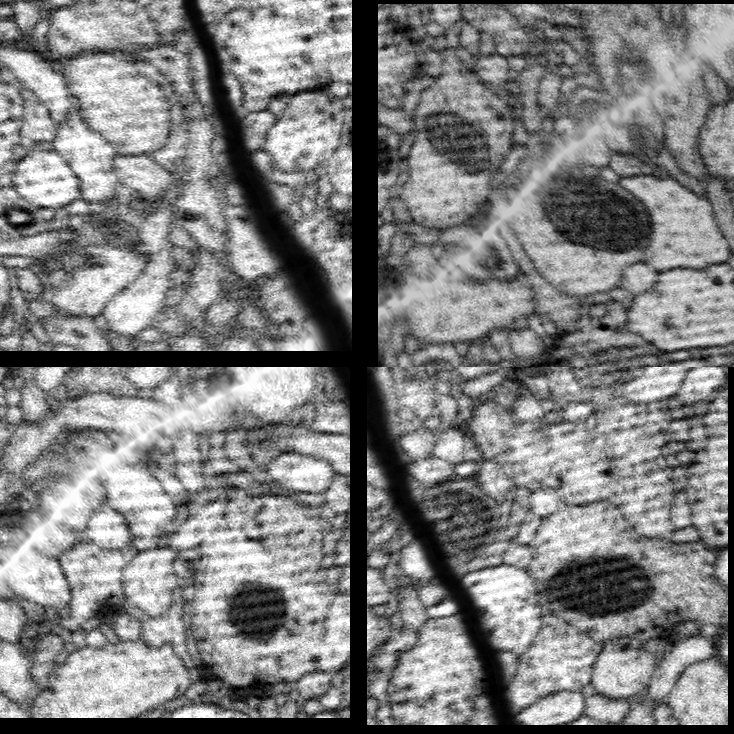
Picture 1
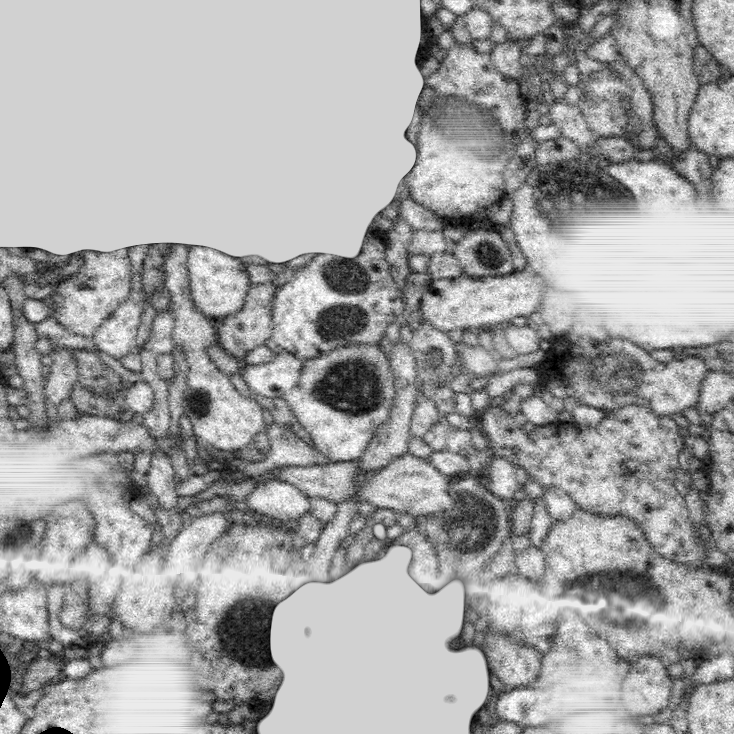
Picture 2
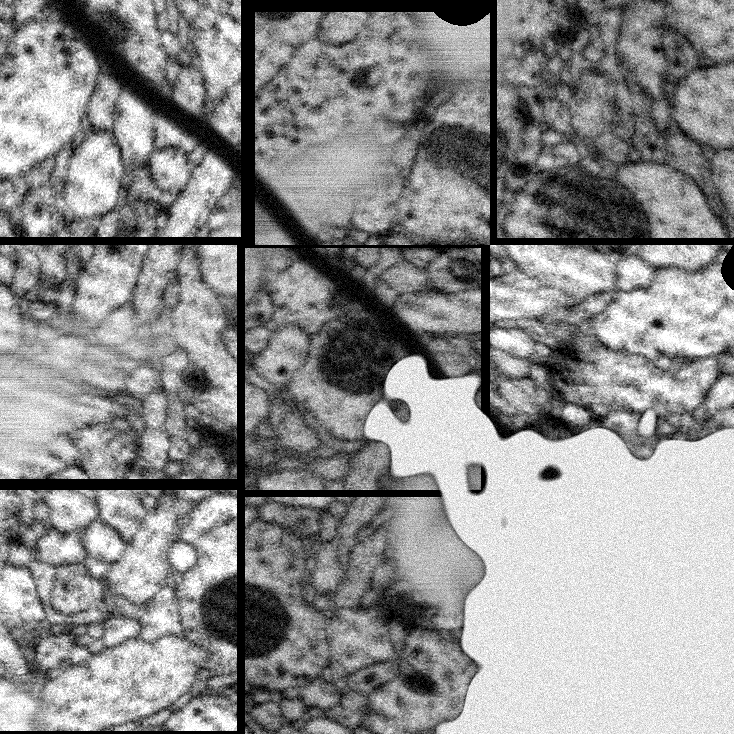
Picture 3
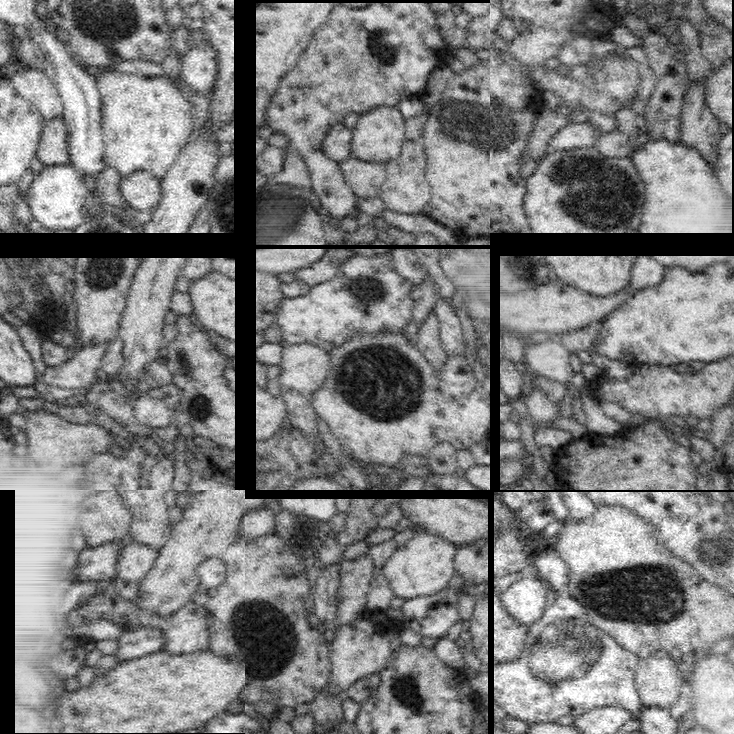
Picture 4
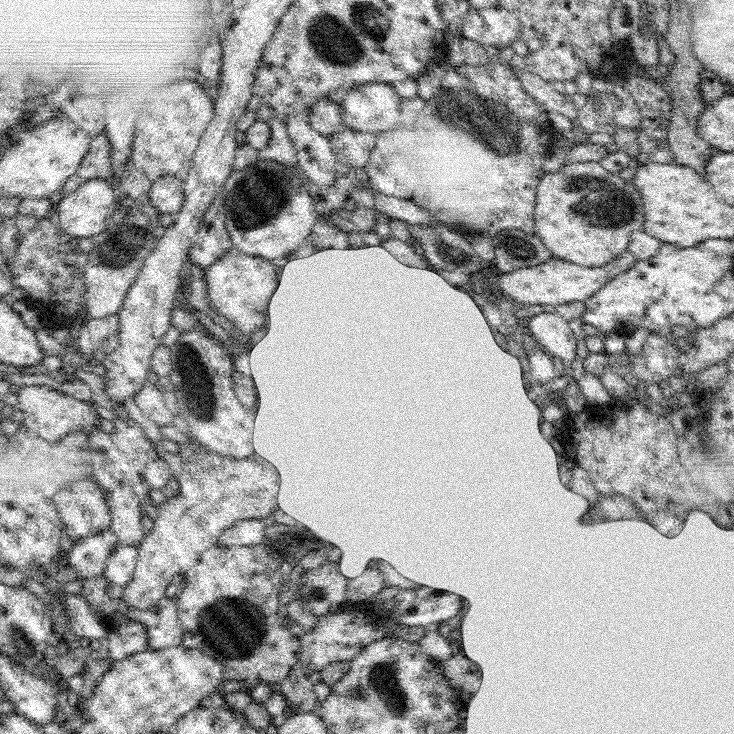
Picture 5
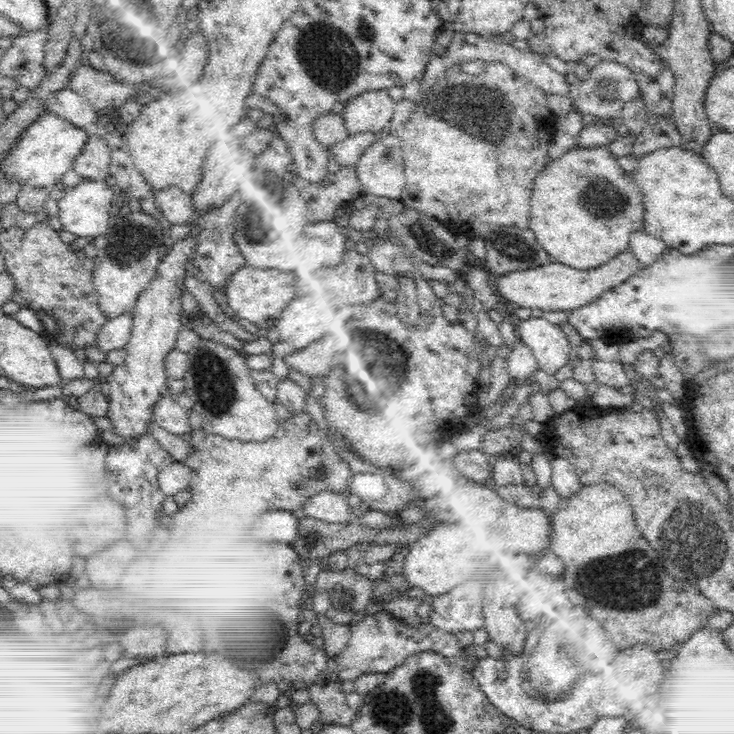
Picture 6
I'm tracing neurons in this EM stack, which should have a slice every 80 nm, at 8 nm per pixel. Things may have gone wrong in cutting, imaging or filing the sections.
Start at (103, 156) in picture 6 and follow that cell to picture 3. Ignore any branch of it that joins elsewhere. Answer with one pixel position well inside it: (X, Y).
(103, 107)

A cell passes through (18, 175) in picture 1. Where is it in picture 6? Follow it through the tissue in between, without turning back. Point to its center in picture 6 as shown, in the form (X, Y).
(85, 212)

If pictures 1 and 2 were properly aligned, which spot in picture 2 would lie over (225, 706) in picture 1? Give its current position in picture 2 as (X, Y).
(222, 727)

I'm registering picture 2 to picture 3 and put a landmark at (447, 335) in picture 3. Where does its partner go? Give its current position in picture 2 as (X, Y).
(478, 324)

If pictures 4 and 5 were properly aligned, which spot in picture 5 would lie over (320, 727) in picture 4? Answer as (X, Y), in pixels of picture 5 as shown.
(290, 711)

